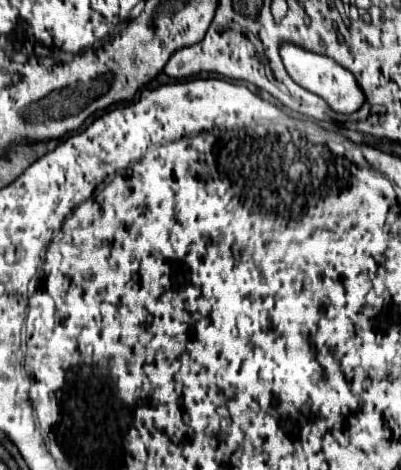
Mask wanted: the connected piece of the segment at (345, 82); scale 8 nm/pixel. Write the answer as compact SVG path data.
M291 42L281 44L279 54L283 58L283 64L285 64L289 76L299 86L303 86L305 90L321 96L331 106L333 112L337 112L337 114L353 114L365 104L365 96L363 96L363 90L361 90L357 78L353 74L349 74L349 70L345 70L341 64L333 62L333 58L315 54L311 50L305 50L303 46L293 46Z

